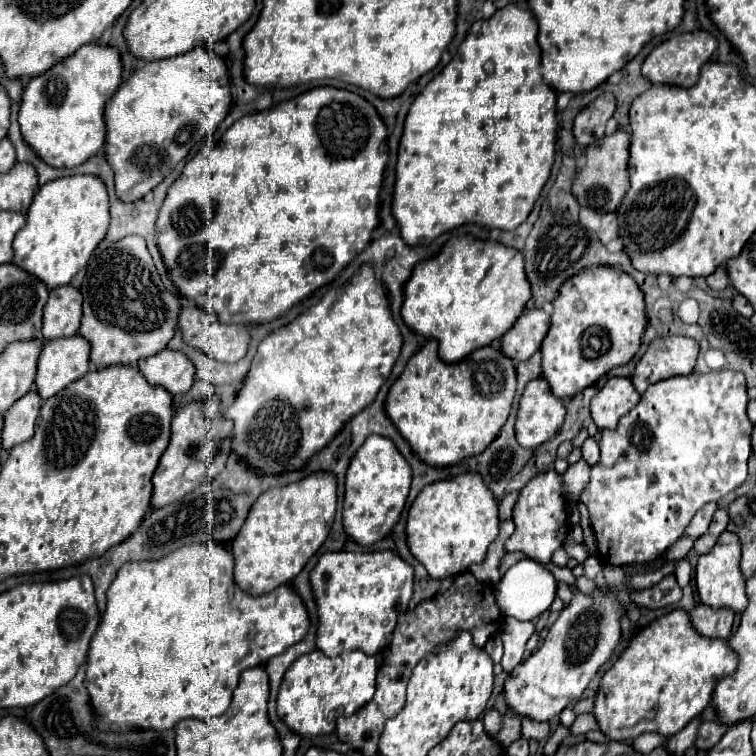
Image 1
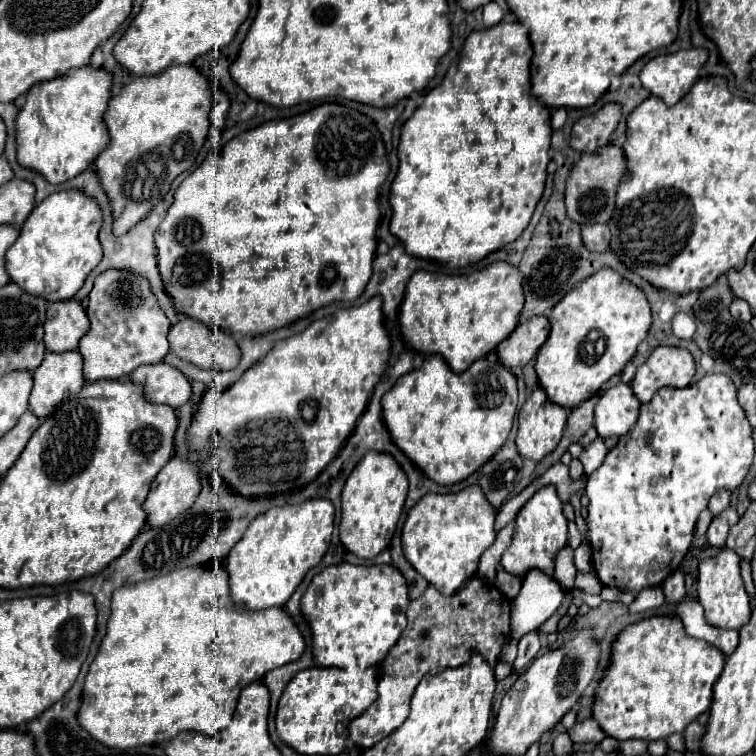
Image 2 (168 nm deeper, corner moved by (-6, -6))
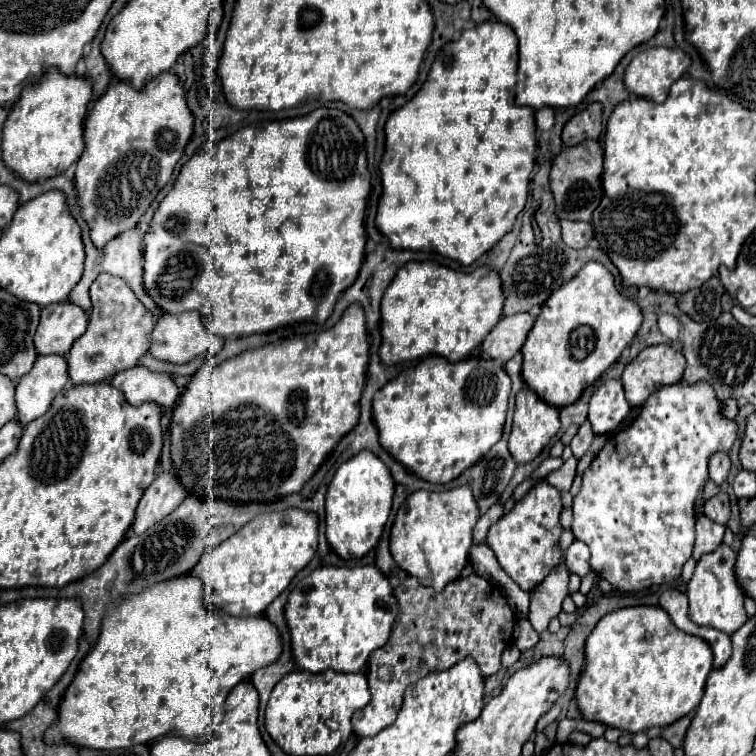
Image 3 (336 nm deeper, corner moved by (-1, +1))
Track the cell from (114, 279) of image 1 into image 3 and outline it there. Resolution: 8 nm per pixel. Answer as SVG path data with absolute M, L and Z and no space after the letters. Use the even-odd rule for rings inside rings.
M107 273L99 275L91 285L91 301L93 311L87 331L73 343L67 357L69 379L73 385L99 383L111 379L119 371L135 367L139 357L147 353L149 333L155 325L153 315L143 307L143 303L119 277L111 277Z

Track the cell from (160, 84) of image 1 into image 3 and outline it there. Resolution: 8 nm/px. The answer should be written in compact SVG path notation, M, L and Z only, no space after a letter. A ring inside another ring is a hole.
M165 71L155 77L147 87L133 89L129 83L119 81L109 85L109 89L95 101L93 109L85 119L85 149L75 165L75 189L79 193L81 217L89 225L91 241L95 247L103 249L111 239L133 229L139 223L139 217L147 211L151 201L169 181L175 163L181 159L185 145L193 133L193 115L187 107L185 89L175 75Z

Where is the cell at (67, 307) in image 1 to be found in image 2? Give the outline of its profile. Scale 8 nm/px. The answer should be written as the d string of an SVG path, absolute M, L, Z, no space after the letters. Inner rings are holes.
M78 300L50 302L44 324L44 344L48 352L76 350L80 338L88 332L90 322L86 308Z

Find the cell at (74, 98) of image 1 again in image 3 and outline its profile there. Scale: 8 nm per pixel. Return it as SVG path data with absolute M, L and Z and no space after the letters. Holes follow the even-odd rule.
M47 71L43 79L25 87L3 125L1 153L5 167L27 183L65 173L85 147L83 117L89 99L91 81L87 77L59 75L59 71Z

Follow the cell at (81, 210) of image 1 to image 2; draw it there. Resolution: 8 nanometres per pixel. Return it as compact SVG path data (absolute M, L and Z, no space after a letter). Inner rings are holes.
M76 188L50 194L32 210L28 220L20 228L18 240L6 252L6 268L8 268L10 280L16 282L22 290L28 290L28 294L42 296L48 302L74 298L74 294L82 288L90 270L102 258L102 244L98 240L100 228L102 228L102 210L92 196L88 196Z

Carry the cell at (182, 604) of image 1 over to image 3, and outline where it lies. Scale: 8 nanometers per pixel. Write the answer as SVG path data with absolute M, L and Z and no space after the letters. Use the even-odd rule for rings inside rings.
M193 575L155 583L131 599L123 599L107 619L103 619L97 645L81 661L77 675L63 693L59 717L43 735L47 745L73 743L89 749L123 749L149 743L155 737L175 733L181 737L201 737L217 729L225 715L229 691L247 679L251 671L271 665L281 651L281 639L263 615L211 619L203 597L203 583Z

